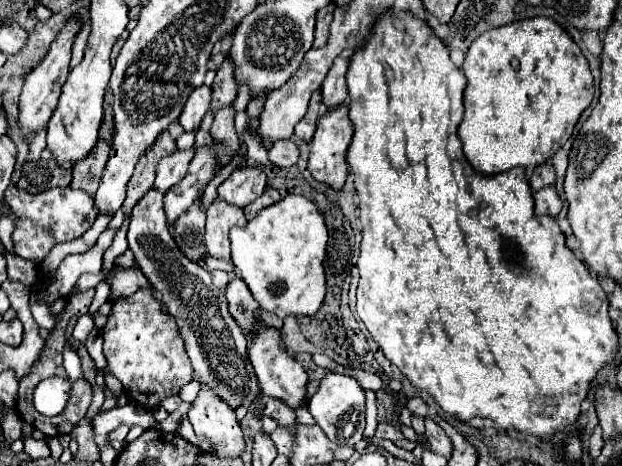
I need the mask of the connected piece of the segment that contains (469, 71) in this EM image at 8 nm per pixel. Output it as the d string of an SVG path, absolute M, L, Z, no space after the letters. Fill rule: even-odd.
M546 16L518 20L480 34L472 42L462 70L468 78L468 88L464 92L466 112L458 126L458 136L464 144L464 156L472 168L486 176L500 174L516 166L532 170L550 162L556 150L570 138L574 124L590 106L594 96L588 60L568 32Z

